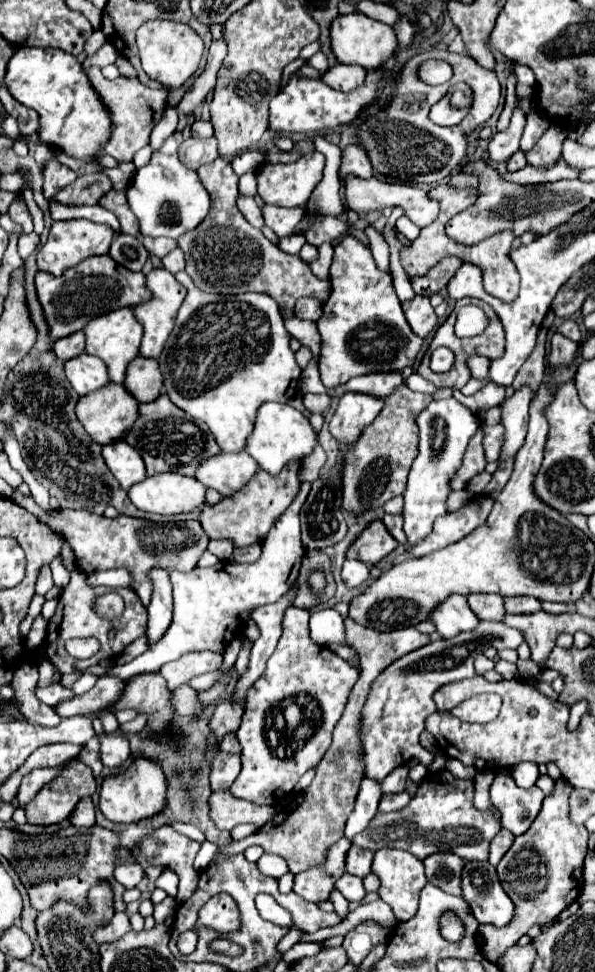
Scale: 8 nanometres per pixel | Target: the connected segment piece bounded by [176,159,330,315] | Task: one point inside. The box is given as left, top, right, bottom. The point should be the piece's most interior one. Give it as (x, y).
(225, 255)

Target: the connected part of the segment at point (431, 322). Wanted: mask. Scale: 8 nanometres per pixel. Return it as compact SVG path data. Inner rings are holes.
M416 295L414 299L404 301L404 303L402 303L402 309L404 309L406 321L410 323L410 327L412 327L412 331L414 331L416 335L428 337L428 333L436 329L438 317L436 317L434 307L430 305L430 299L428 299L428 297Z

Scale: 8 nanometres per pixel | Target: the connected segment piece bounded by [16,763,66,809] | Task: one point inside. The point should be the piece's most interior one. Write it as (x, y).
(32, 782)

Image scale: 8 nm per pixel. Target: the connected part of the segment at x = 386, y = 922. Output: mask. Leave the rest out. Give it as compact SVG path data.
M377 899L371 903L360 904L336 926L320 929L315 933L304 933L301 941L323 941L337 935L345 936L355 927L368 920L376 921L384 927L395 927L398 924L391 907L381 899Z

